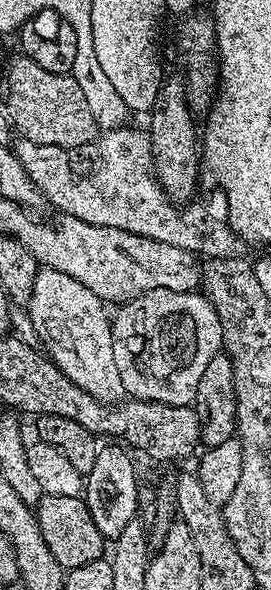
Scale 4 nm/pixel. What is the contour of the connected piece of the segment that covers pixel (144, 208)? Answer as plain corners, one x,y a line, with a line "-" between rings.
119,127
99,136
98,162
87,177
74,173
70,166
71,154
60,147
19,140
16,154
32,183
36,183
49,204
51,201
59,209
59,214
96,227
116,227
160,243
172,243
172,247
180,247
202,259
239,256
244,242
230,229
226,194
214,191
207,201
194,199
185,207
179,207
166,196
154,173
149,136
143,130
141,133
130,128

